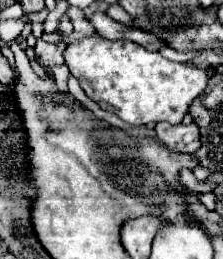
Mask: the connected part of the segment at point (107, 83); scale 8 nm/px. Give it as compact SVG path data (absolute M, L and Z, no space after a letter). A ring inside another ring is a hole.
M99 35L79 39L65 49L65 63L79 79L83 91L101 105L131 125L155 125L167 121L179 125L195 97L207 87L207 73L195 65L173 63L161 53L147 51L127 39L111 41Z

